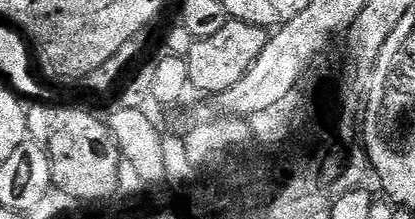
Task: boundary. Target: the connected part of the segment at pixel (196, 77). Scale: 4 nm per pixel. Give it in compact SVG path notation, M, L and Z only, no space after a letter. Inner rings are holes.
M228 20L225 28L208 38L196 38L186 56L189 80L194 89L203 94L223 94L234 91L235 85L253 68L253 64L265 52L269 34L264 27L248 22Z

